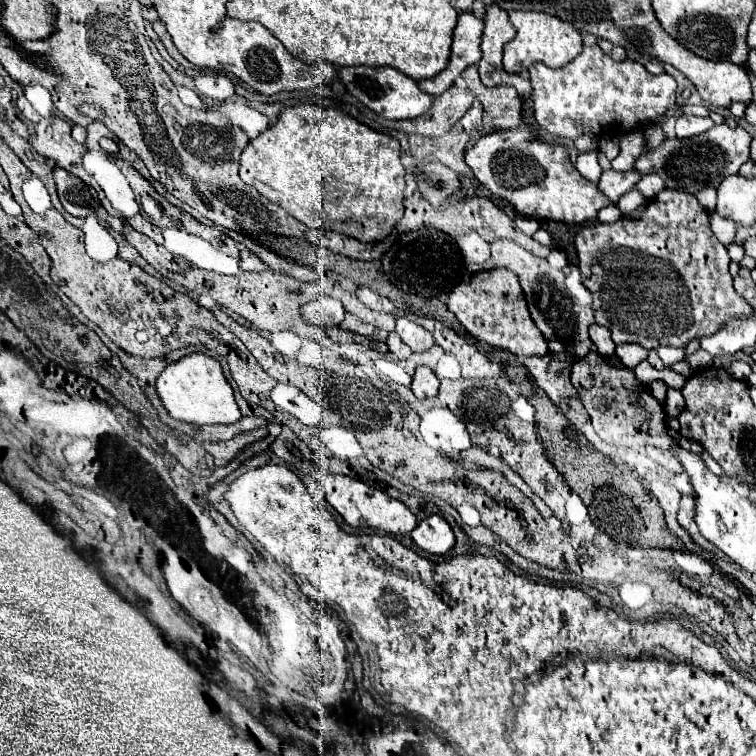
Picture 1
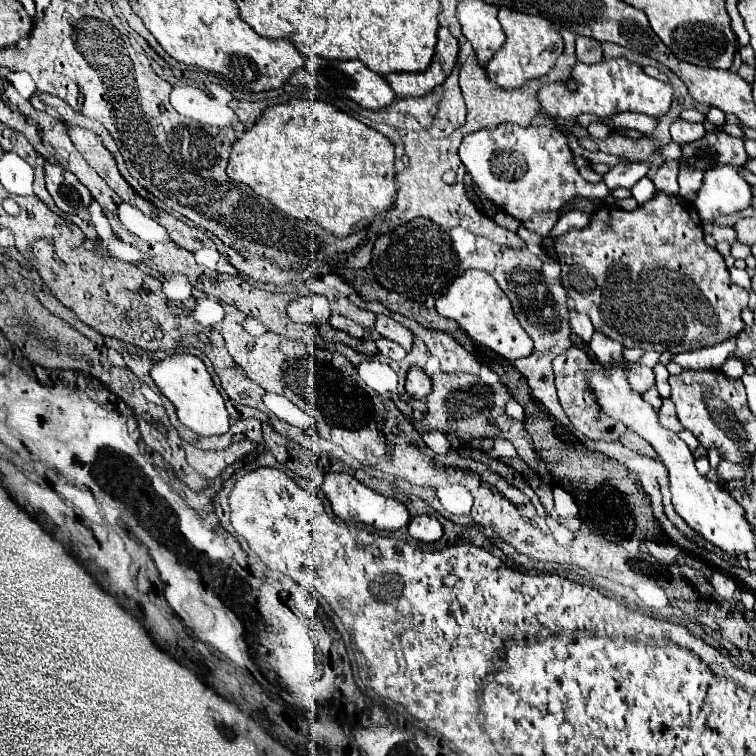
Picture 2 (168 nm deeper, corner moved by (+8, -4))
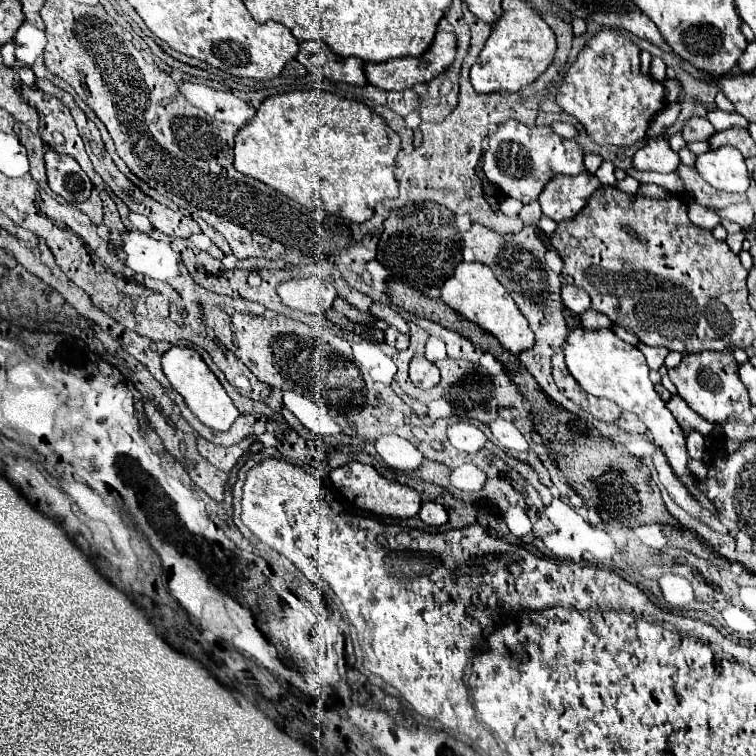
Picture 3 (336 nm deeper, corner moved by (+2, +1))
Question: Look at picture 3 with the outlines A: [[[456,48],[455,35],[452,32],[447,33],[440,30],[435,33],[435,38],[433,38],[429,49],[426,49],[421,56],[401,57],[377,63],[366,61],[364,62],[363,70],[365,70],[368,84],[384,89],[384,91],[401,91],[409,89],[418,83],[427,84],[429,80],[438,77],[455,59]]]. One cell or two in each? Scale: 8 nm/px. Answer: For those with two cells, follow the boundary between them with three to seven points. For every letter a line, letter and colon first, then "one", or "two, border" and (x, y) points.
A: one

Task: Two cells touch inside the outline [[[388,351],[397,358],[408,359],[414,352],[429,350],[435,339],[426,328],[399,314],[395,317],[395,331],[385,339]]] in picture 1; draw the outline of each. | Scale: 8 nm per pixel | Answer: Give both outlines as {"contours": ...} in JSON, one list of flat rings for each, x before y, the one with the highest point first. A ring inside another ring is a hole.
{"contours":[[[399,314,395,317,395,331,412,352,425,352,435,344,435,339,426,328]],[[396,332,388,333,388,338,385,339,385,342,388,346,388,351,391,352,391,354,395,354,397,358,408,359,411,354,414,353,411,348,399,338,399,335]]]}

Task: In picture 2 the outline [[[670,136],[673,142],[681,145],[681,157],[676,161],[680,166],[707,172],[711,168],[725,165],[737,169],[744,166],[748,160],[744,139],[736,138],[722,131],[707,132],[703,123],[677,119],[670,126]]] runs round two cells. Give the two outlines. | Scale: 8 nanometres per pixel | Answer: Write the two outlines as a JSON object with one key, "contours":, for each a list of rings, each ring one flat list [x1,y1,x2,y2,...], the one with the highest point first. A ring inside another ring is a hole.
{"contours":[[[677,119,670,126,670,136,673,142,679,145,695,142,703,138,707,133,703,123,687,122,686,120]],[[707,132,703,138,681,145,681,157,676,161,680,166,703,172,725,165,742,167,748,155,744,139,736,138,726,132]]]}

